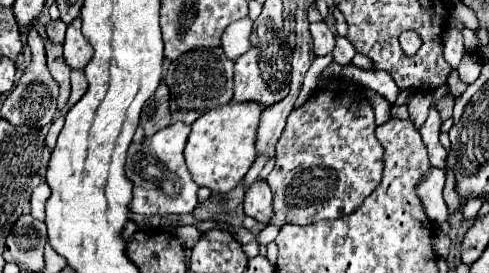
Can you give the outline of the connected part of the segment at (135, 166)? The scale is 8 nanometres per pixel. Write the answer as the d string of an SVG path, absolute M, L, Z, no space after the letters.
M174 122L158 130L154 136L144 138L144 142L138 146L138 152L134 152L130 144L130 150L126 154L126 176L130 178L134 186L130 212L168 216L168 214L188 214L196 208L198 186L192 180L184 162L184 154L182 154L188 134L190 134L188 124Z

